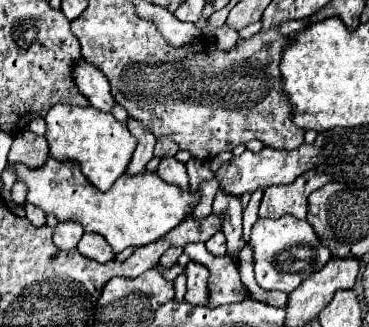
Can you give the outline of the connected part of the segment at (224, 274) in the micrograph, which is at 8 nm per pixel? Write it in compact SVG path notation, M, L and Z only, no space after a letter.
M205 243L187 245L185 253L191 257L191 261L201 263L209 269L209 295L211 295L209 305L211 307L223 305L223 303L237 303L245 299L245 287L239 279L239 271L227 255L213 257L205 249Z

